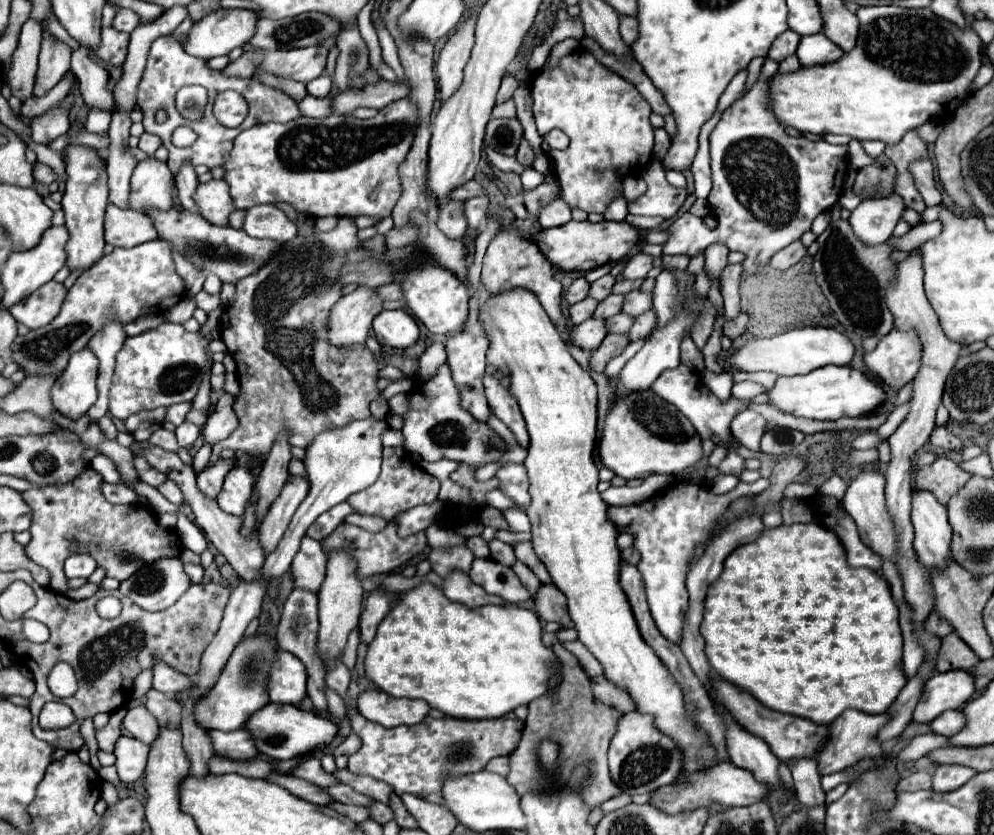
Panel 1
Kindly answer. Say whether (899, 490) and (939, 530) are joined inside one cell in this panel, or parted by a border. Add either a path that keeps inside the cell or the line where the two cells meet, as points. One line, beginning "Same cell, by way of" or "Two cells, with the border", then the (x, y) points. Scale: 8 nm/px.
Two cells, with the border (914, 489), (911, 496), (912, 510), (910, 513), (910, 519), (914, 528), (913, 546), (918, 561)

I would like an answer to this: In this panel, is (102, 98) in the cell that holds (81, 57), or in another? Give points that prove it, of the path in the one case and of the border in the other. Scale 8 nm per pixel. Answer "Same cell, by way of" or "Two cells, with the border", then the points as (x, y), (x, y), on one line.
Same cell, by way of (91, 73)

